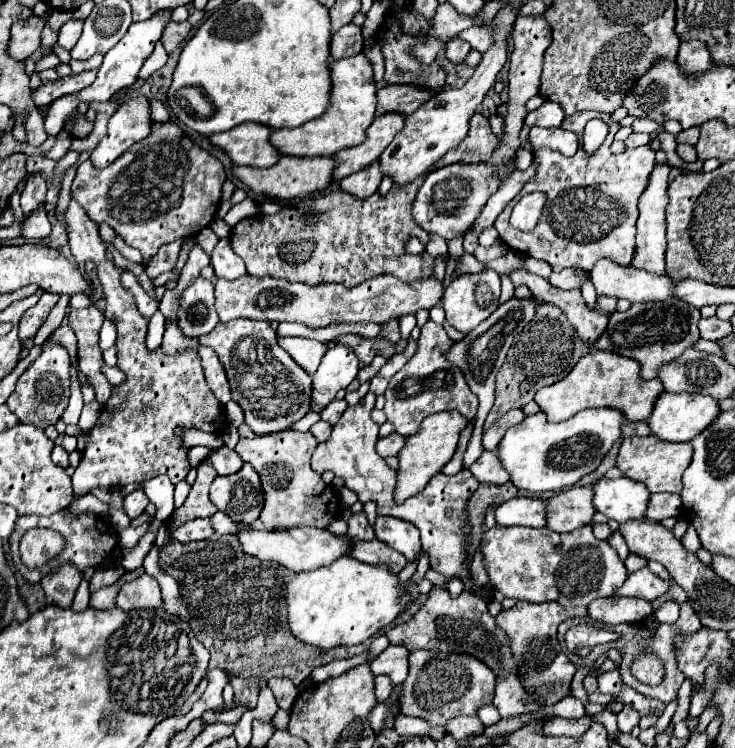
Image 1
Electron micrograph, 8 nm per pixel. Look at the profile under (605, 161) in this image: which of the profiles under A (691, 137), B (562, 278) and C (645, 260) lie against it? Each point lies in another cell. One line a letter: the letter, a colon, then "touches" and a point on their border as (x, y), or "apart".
A: apart
B: touches (566, 268)
C: touches (638, 212)

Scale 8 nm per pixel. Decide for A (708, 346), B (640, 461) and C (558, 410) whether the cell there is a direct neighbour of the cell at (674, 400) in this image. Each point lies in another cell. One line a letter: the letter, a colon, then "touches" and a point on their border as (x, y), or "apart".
A: apart
B: touches (668, 440)
C: touches (653, 404)

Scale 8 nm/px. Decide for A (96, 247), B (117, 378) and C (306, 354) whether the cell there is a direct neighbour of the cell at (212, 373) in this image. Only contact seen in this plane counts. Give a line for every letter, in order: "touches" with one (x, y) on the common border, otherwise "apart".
A: touches (206, 380)
B: apart
C: apart

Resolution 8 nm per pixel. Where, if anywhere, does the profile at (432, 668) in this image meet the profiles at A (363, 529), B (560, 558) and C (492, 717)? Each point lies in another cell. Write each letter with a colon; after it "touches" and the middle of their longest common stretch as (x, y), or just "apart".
A: apart
B: apart
C: touches (482, 706)

